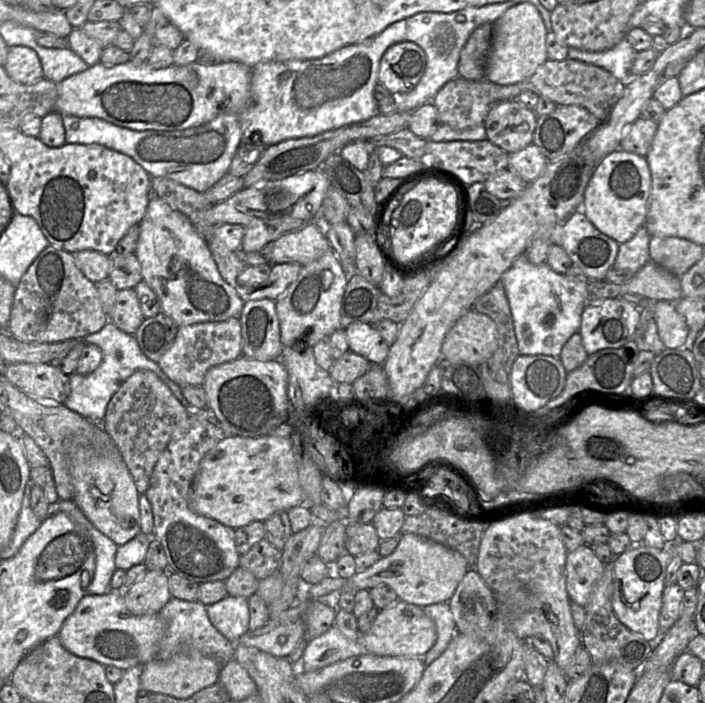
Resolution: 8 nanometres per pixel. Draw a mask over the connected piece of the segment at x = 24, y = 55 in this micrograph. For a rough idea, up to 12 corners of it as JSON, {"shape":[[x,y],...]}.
{"shape":[[8,47],[3,67],[31,84],[43,78],[41,61],[28,47]]}

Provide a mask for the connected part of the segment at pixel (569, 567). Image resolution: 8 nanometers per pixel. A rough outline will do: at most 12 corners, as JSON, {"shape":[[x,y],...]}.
{"shape":[[589,545],[567,552],[566,591],[589,602],[604,564]]}

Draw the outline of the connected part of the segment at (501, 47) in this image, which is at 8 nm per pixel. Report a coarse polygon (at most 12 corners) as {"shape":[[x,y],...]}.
{"shape":[[530,3],[494,24],[485,78],[511,85],[547,60],[547,30]]}

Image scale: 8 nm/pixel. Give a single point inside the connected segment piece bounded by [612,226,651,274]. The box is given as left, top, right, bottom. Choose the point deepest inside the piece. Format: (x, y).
(634, 254)

